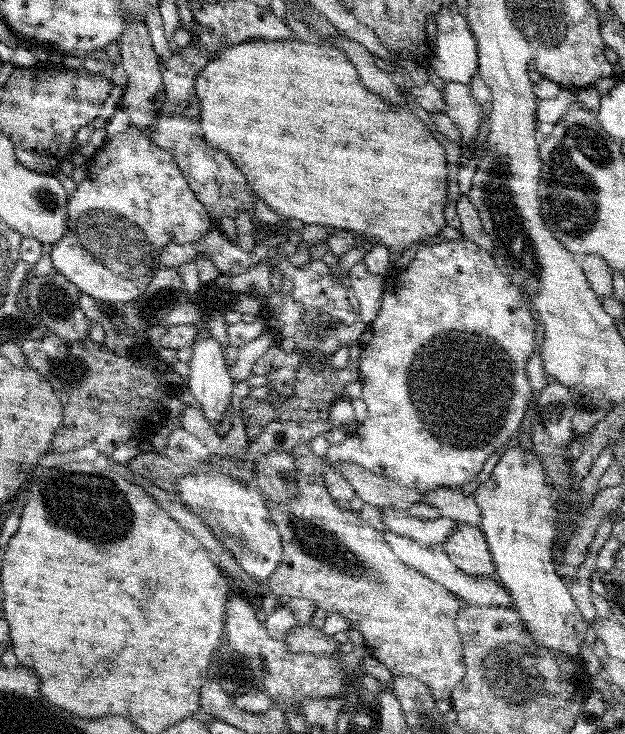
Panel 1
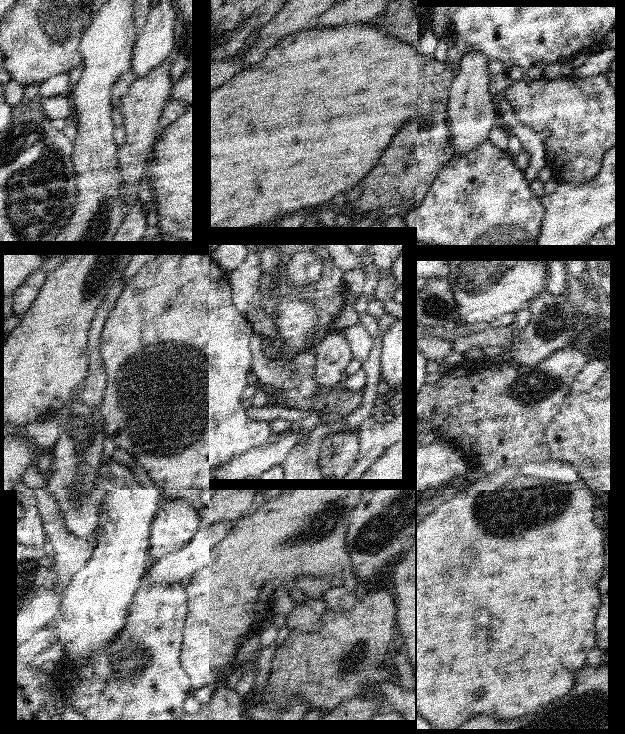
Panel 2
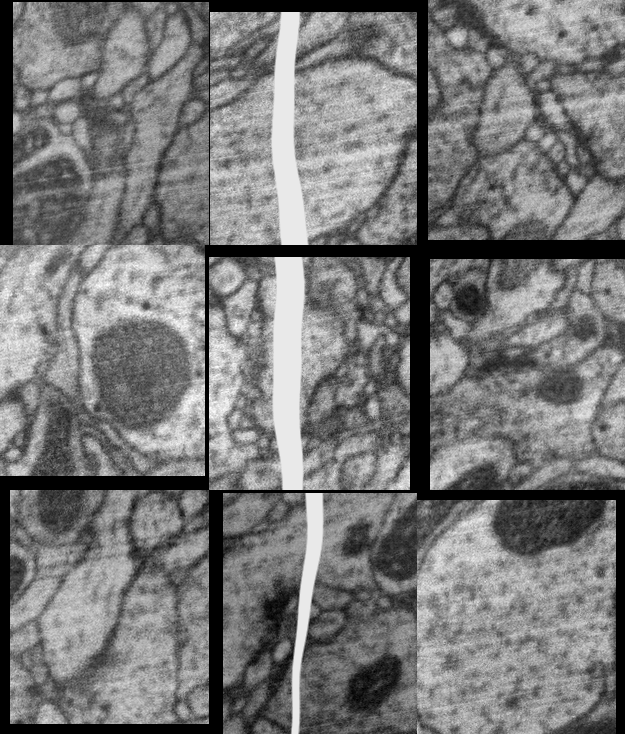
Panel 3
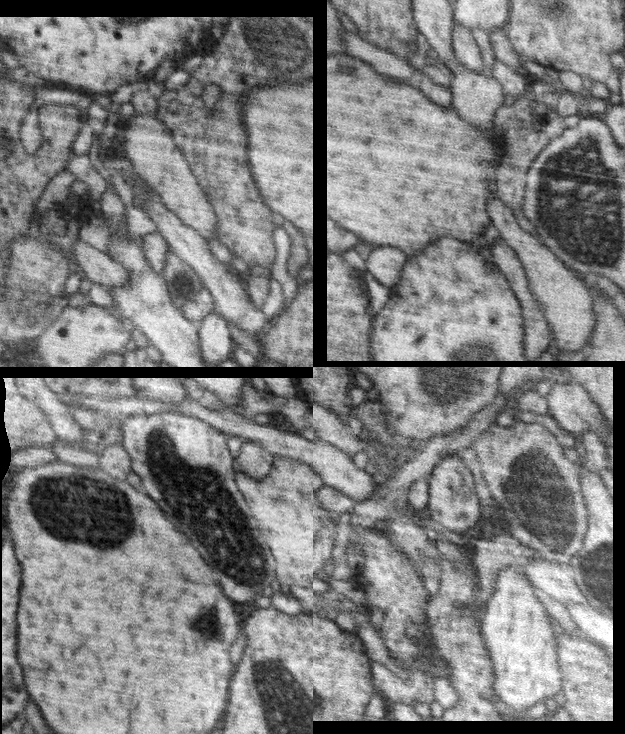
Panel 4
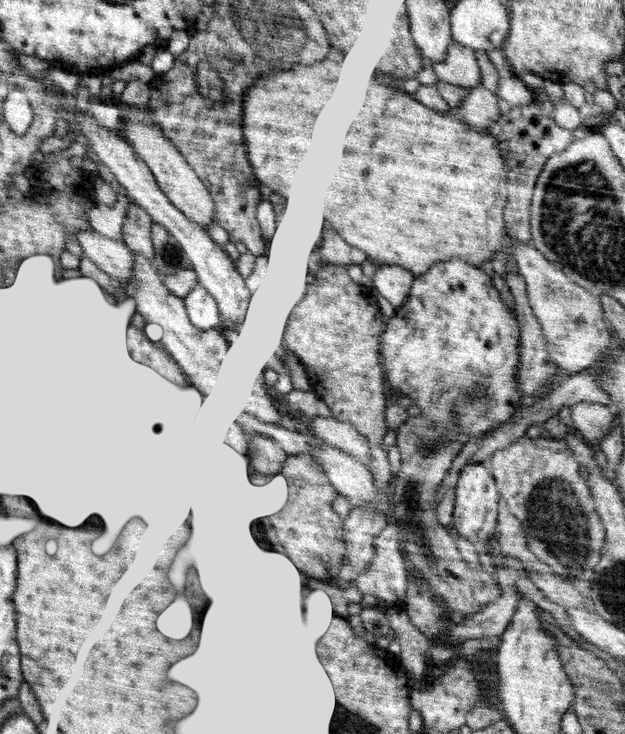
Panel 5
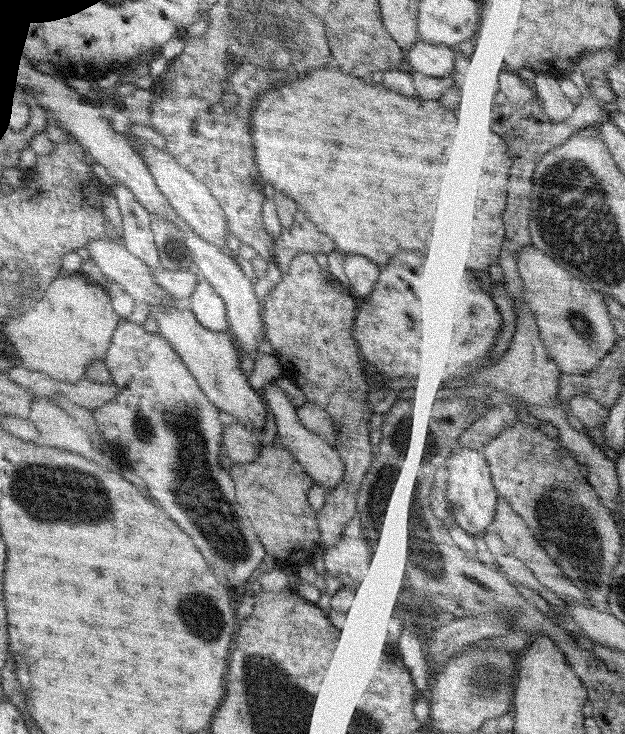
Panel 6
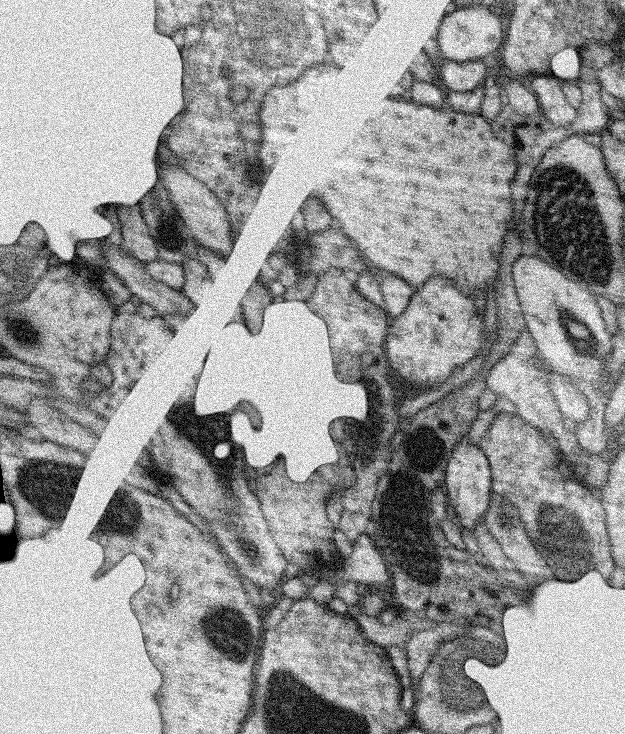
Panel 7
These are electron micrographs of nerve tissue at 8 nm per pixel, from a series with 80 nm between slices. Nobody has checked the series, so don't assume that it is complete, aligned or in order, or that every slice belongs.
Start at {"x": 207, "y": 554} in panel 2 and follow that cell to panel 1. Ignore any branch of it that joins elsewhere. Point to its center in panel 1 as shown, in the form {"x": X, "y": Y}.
{"x": 433, "y": 561}

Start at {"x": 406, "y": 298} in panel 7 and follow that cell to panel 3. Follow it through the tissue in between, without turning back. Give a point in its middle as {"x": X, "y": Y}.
{"x": 225, "y": 277}

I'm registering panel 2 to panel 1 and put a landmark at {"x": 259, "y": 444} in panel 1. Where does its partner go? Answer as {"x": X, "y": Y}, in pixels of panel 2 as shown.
{"x": 350, "y": 433}

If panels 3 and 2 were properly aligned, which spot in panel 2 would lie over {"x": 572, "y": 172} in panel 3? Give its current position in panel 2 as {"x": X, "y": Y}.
{"x": 538, "y": 183}

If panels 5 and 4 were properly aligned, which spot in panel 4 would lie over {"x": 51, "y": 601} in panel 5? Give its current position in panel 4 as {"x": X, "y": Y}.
{"x": 57, "y": 613}

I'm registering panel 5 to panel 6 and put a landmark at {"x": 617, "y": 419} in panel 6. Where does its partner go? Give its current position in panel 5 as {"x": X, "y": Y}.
{"x": 616, "y": 422}

